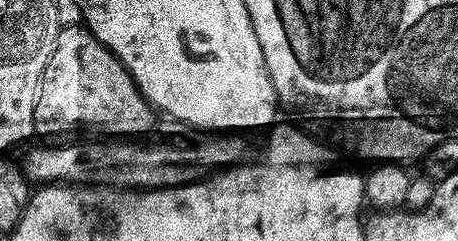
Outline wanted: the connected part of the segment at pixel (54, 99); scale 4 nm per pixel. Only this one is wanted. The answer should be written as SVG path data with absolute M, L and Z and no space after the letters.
M78 25L76 27L62 26L57 32L57 40L53 46L53 52L51 57L47 61L47 69L43 73L41 78L41 92L37 95L37 104L35 105L35 117L33 118L33 130L38 136L40 135L65 135L61 137L73 137L77 130L82 127L85 131L90 131L90 136L93 137L141 137L146 133L152 132L155 127L154 108L150 107L149 103L143 97L143 93L135 85L135 81L131 77L131 73L123 66L112 53L102 45L101 42L96 39L90 33L88 27L84 25Z

